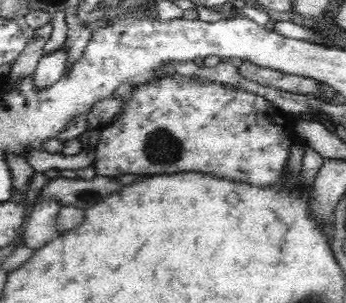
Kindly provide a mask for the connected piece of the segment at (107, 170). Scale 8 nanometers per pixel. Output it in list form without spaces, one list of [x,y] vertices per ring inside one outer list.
[[[148,71],[146,77],[138,78],[134,85],[122,89],[120,94],[116,94],[113,103],[115,105],[124,105],[124,111],[120,115],[116,115],[116,119],[106,127],[111,135],[109,137],[100,137],[100,145],[96,147],[98,157],[92,151],[92,171],[96,172],[95,175],[104,177],[136,173],[136,171],[210,171],[212,175],[224,175],[226,179],[244,180],[244,182],[252,183],[254,186],[267,186],[268,183],[273,182],[281,174],[288,159],[290,147],[297,137],[293,116],[281,111],[280,107],[275,107],[268,99],[261,97],[261,95],[249,93],[244,89],[240,89],[240,87],[212,83],[210,79],[203,79],[198,75],[184,75],[184,71]]]

